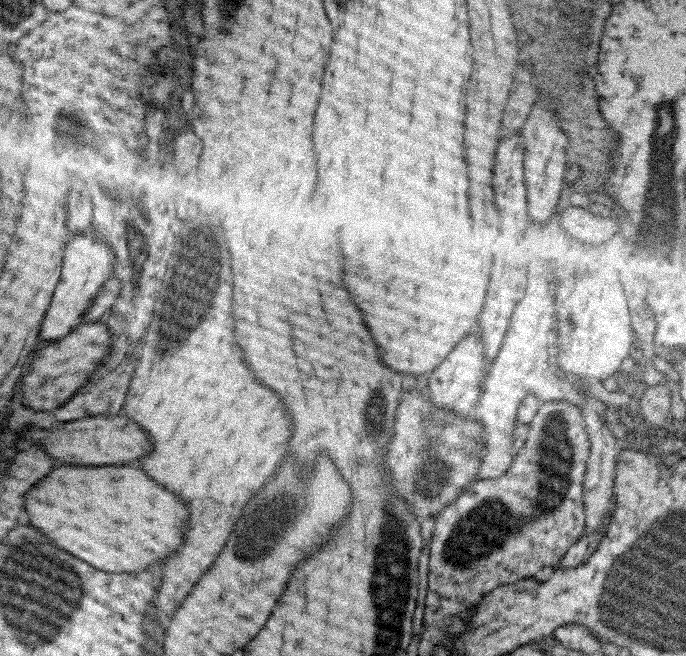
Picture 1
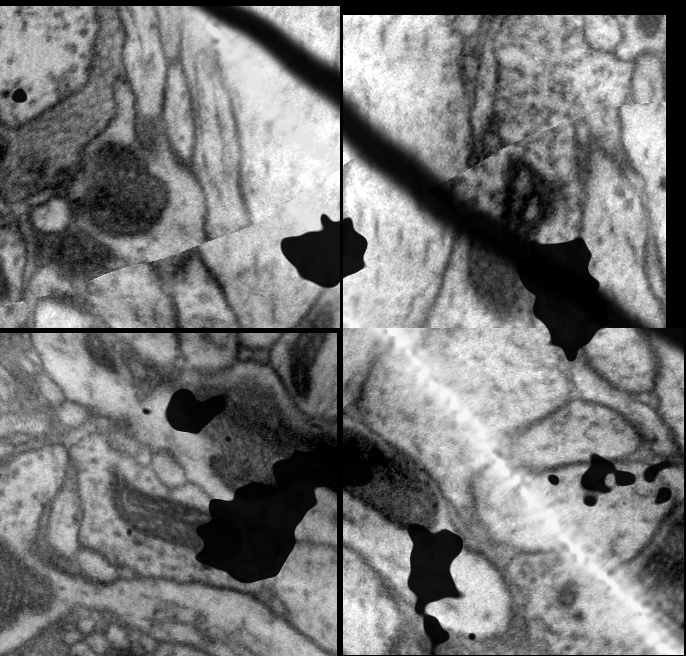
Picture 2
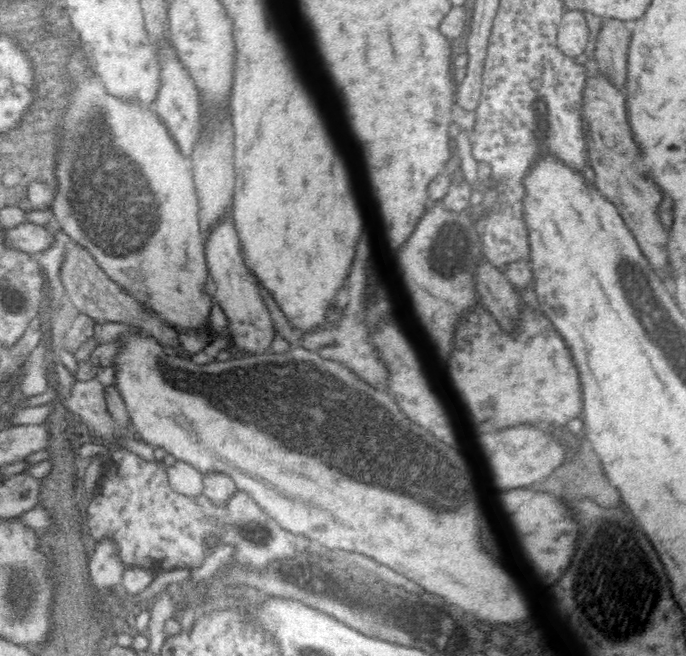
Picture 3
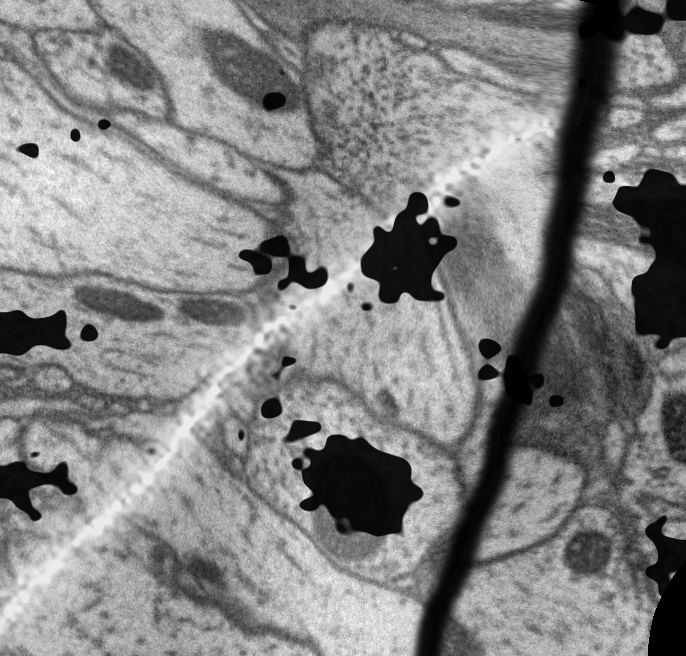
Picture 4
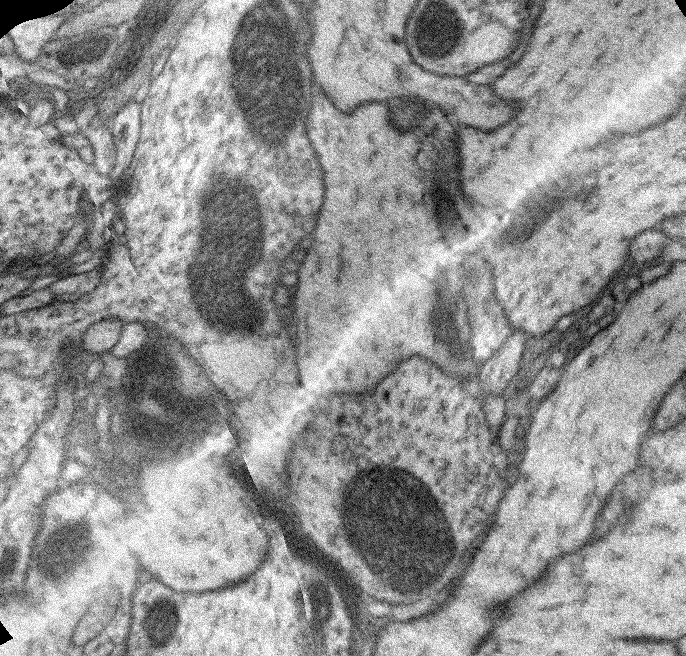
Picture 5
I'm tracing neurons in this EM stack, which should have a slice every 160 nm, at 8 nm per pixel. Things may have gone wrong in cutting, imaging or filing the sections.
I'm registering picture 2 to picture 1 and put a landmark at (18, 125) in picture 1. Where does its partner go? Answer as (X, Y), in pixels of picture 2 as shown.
(612, 192)

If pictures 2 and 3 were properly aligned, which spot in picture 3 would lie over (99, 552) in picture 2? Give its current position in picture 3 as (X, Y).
(149, 552)

